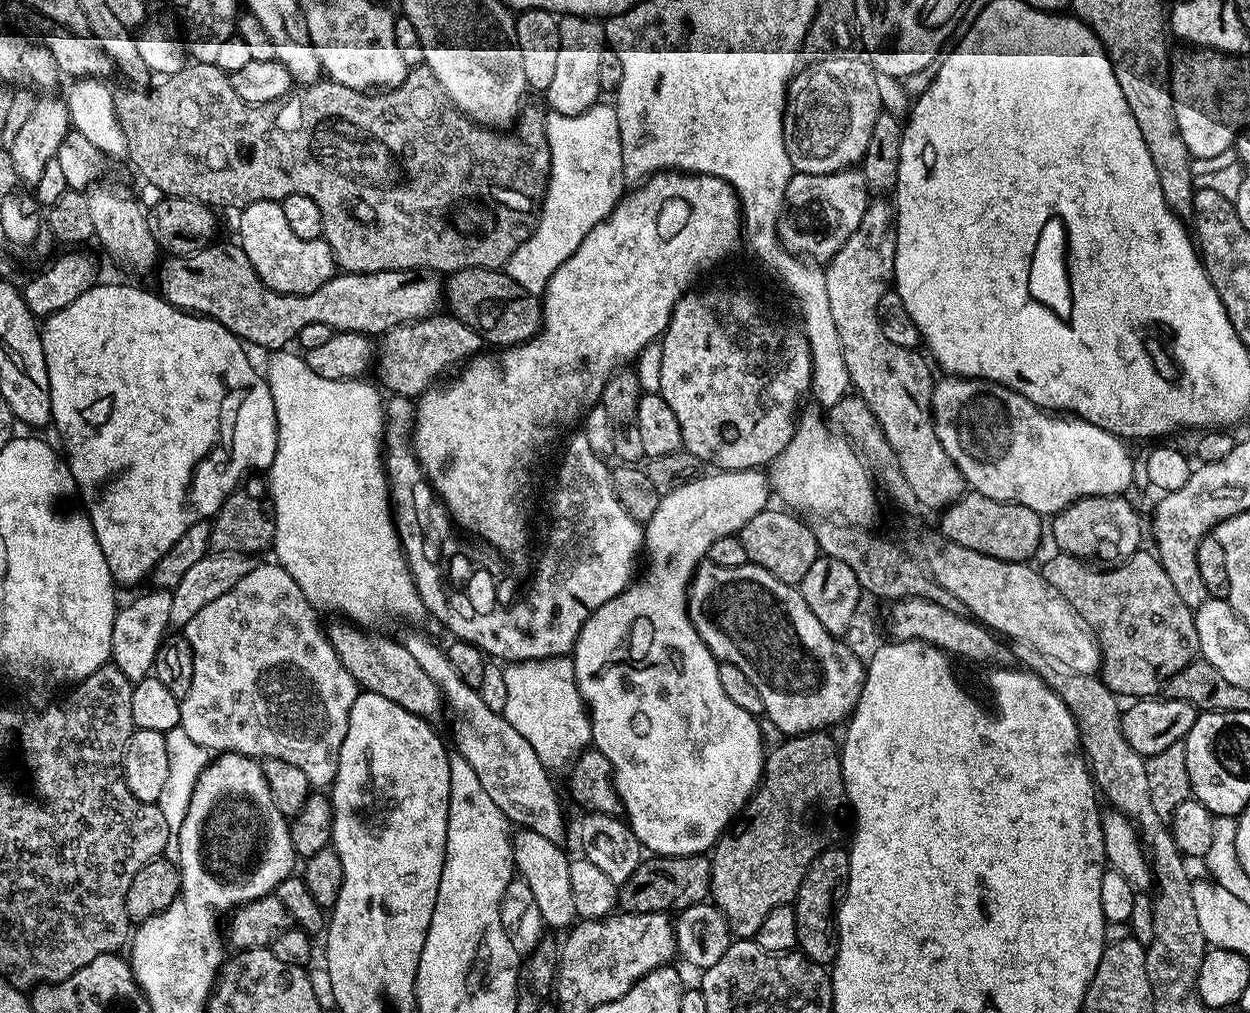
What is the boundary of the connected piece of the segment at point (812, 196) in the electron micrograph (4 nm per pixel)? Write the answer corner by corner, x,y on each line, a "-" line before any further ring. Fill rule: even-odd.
855,167
845,168
843,172
834,174
796,172
786,186
784,208
780,212
780,221
776,224
782,246
791,256
799,256
801,260
821,266
827,265
828,261
834,258
834,254
838,254
838,250
842,250
842,246
846,246
846,238
850,238
850,234
854,234
854,230
858,230
869,203
868,183
864,181
863,171
857,170

